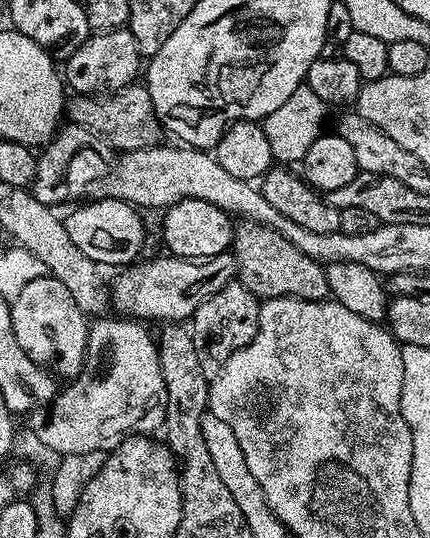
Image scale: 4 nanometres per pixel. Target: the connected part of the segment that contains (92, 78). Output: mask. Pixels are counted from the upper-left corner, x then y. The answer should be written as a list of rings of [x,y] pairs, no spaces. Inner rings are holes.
[[[129,27],[118,28],[114,32],[100,32],[91,35],[75,52],[65,57],[64,80],[83,96],[115,93],[127,88],[139,79],[144,68],[144,57],[138,52],[136,38]]]

